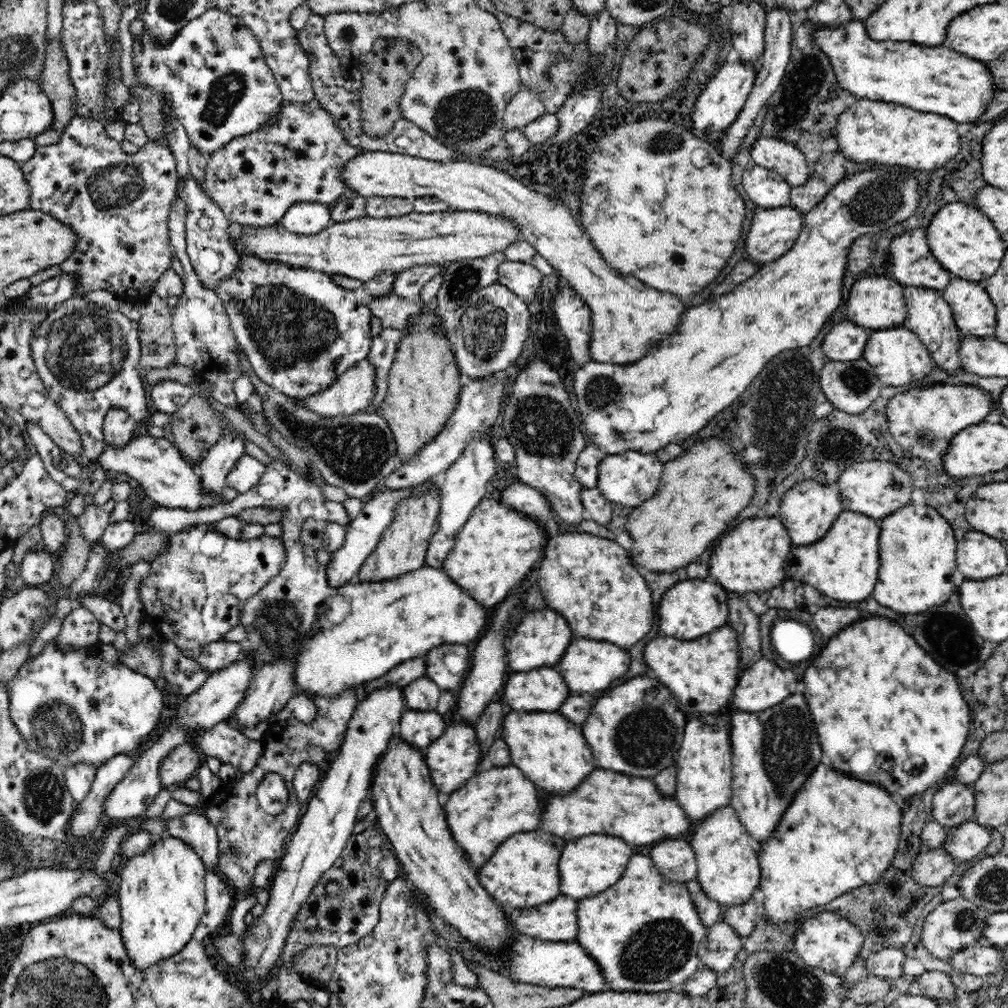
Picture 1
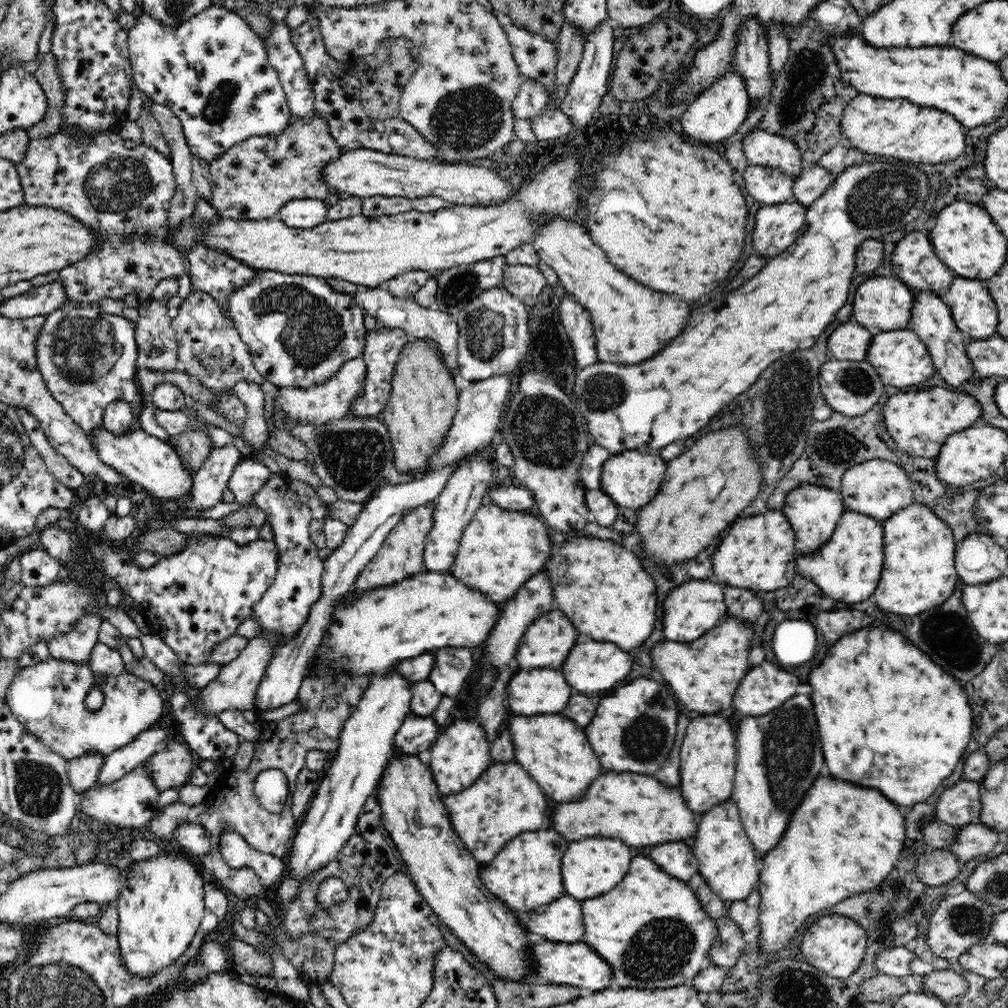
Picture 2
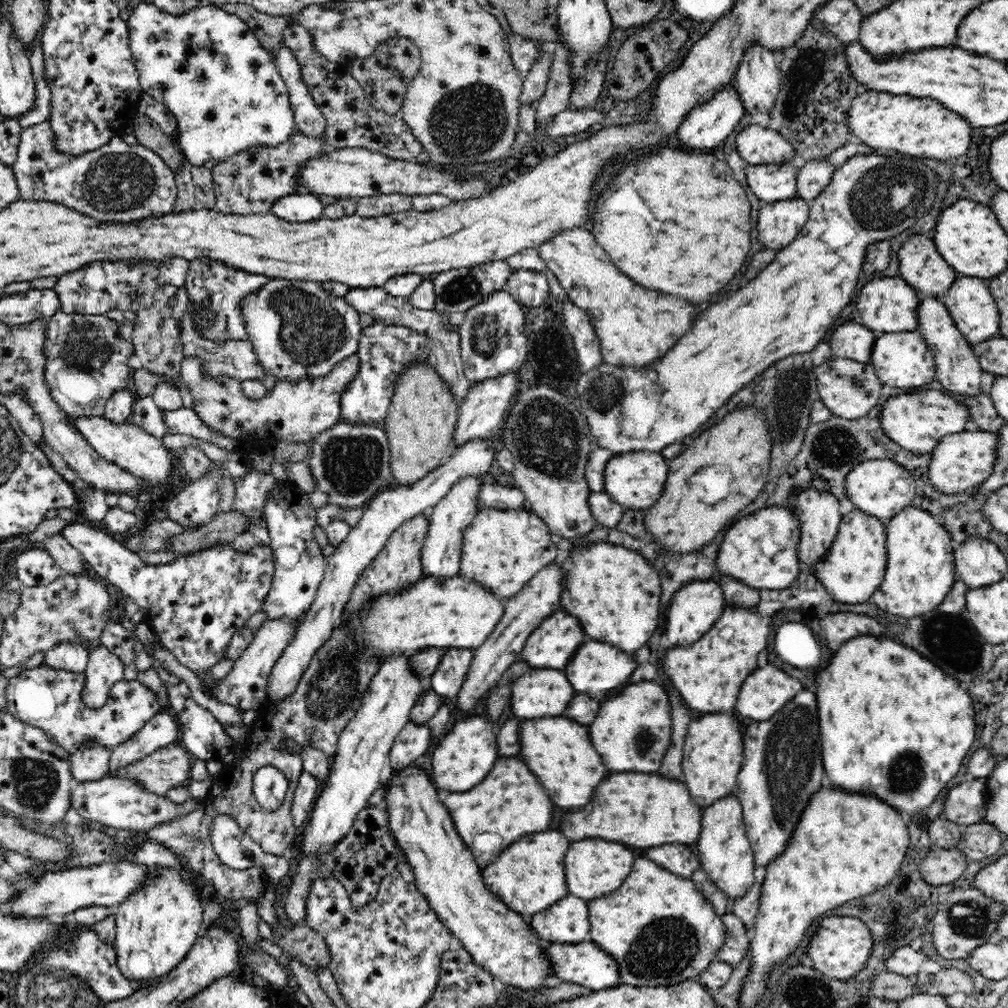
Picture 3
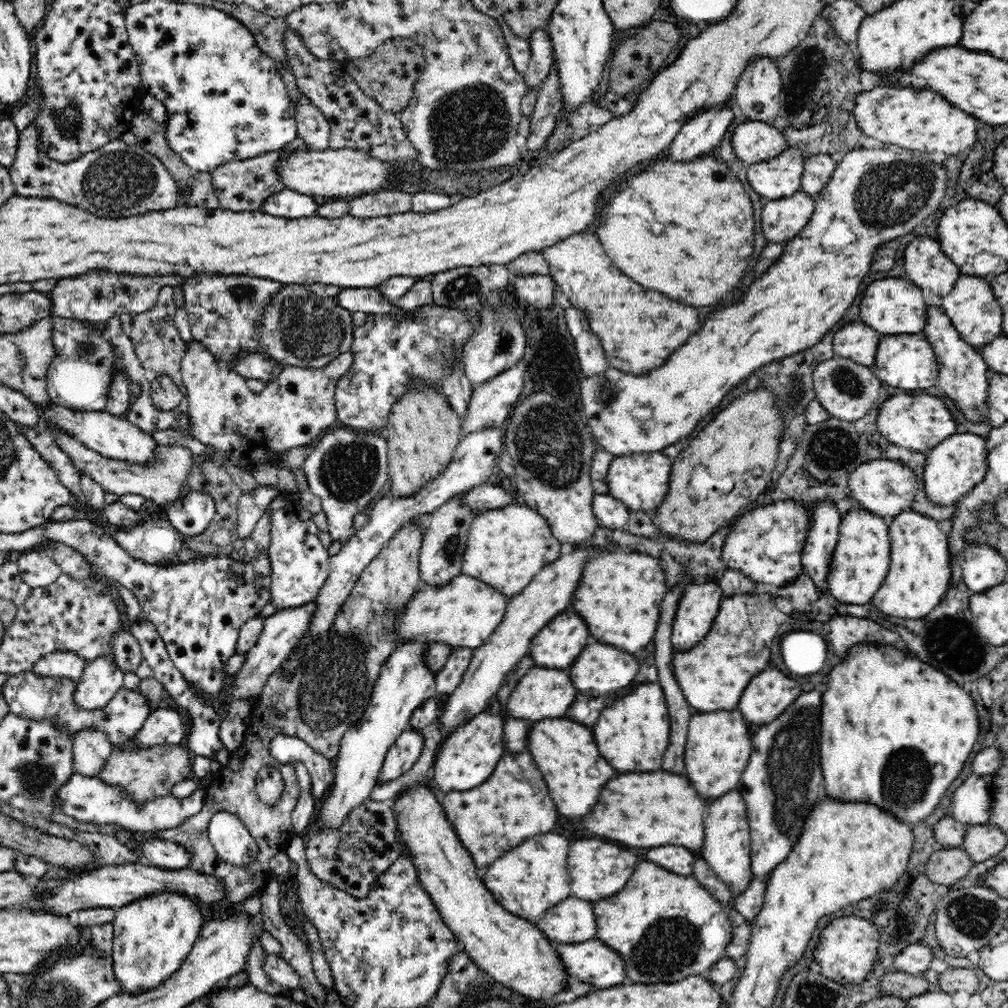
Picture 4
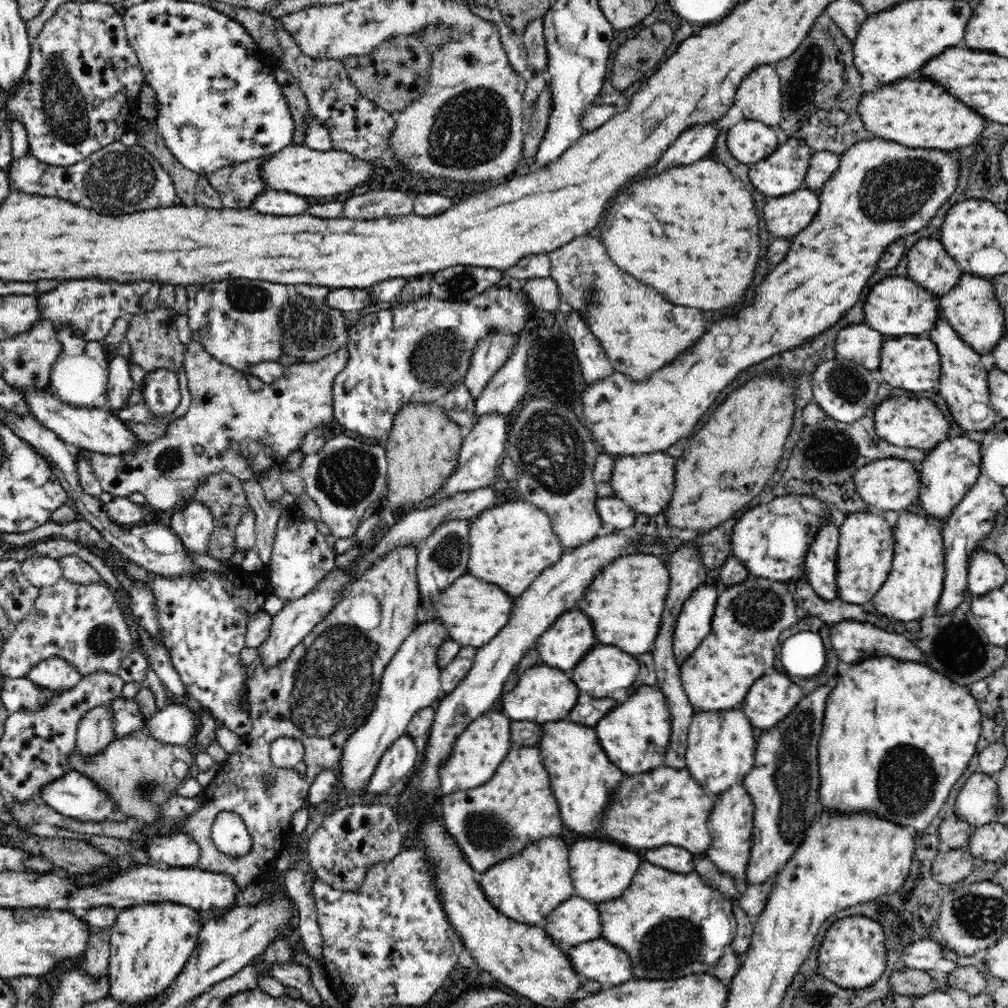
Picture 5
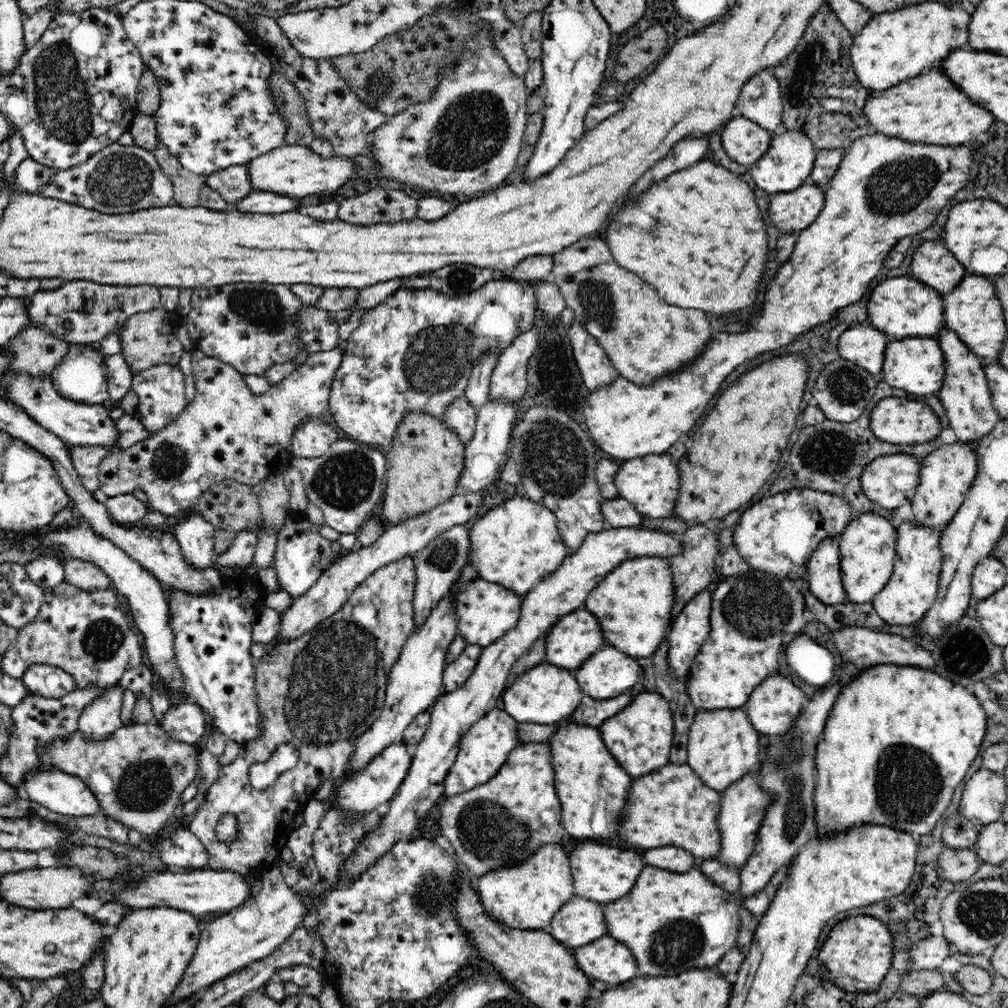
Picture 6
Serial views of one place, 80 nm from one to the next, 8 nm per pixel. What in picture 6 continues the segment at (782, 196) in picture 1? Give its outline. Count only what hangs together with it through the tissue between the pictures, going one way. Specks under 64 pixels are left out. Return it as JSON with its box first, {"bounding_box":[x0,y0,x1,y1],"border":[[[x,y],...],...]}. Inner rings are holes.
{"bounding_box":[746,129,817,195],"border":[[[780,129],[773,133],[768,150],[746,169],[750,170],[757,188],[765,190],[768,195],[776,195],[782,191],[793,191],[810,182],[810,173],[814,168],[817,151],[814,148],[814,143],[804,133]]]}

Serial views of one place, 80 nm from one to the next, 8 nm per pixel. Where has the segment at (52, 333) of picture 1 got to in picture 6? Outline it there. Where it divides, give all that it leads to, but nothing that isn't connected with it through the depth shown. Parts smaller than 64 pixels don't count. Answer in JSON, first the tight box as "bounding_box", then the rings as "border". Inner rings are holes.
{"bounding_box":[51,342,109,405],"border":[[[70,342],[68,352],[51,372],[51,378],[58,394],[63,398],[75,400],[81,404],[109,405],[109,391],[107,388],[107,368],[104,355],[94,350],[91,344]]]}

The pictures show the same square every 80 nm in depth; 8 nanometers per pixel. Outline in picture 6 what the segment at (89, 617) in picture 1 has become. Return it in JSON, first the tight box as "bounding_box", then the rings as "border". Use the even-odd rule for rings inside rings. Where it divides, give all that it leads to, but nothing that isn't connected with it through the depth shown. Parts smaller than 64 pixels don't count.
{"bounding_box":[21,664,77,698],"border":[[[32,664],[21,679],[30,694],[44,698],[62,698],[77,689],[74,676],[52,665]]]}

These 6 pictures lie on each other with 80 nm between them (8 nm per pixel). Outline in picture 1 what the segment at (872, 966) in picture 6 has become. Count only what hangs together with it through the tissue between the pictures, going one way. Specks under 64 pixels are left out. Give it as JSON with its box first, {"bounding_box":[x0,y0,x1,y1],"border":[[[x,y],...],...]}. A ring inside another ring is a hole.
{"bounding_box":[794,911,865,976],"border":[[[822,911],[812,918],[807,916],[800,924],[802,925],[794,938],[794,948],[798,950],[799,957],[810,966],[816,966],[836,976],[844,976],[865,944],[862,931],[838,913],[828,911]]]}

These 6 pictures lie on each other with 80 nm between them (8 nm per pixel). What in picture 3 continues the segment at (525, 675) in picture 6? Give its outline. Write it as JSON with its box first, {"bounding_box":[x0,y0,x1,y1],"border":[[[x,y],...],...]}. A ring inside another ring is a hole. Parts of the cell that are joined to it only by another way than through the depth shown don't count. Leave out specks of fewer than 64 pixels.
{"bounding_box":[510,668,574,718],"border":[[[532,668],[514,682],[511,696],[510,708],[520,718],[560,716],[574,698],[574,688],[562,670]]]}

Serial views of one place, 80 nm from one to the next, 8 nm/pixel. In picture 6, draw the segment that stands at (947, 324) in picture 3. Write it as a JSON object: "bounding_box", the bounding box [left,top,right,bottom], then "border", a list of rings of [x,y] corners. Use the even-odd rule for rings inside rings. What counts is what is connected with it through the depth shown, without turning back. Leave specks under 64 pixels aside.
{"bounding_box":[938,330,1002,444],"border":[[[942,330],[938,332],[938,343],[944,352],[945,378],[938,394],[939,399],[946,409],[946,416],[958,438],[958,442],[966,441],[976,444],[984,436],[992,432],[995,424],[1002,418],[993,408],[989,383],[985,374],[982,358],[976,356],[965,344],[956,332]]]}

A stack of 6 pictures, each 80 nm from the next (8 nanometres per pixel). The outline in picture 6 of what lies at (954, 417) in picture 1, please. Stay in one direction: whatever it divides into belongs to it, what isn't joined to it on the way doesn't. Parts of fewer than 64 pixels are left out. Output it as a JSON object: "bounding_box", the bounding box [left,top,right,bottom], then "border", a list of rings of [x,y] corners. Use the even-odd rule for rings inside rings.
{"bounding_box":[870,397,942,444],"border":[[[889,397],[880,400],[870,417],[872,434],[890,444],[926,444],[939,438],[942,432],[940,419],[924,401]]]}

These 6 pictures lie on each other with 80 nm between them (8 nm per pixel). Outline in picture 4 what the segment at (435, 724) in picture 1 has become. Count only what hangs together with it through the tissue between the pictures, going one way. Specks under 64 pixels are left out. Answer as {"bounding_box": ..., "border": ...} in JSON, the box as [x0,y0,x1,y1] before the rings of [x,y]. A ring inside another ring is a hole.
{"bounding_box":[378,727,423,782],"border":[[[408,727],[395,740],[383,762],[378,782],[398,779],[408,772],[423,751],[423,733],[419,729]]]}

